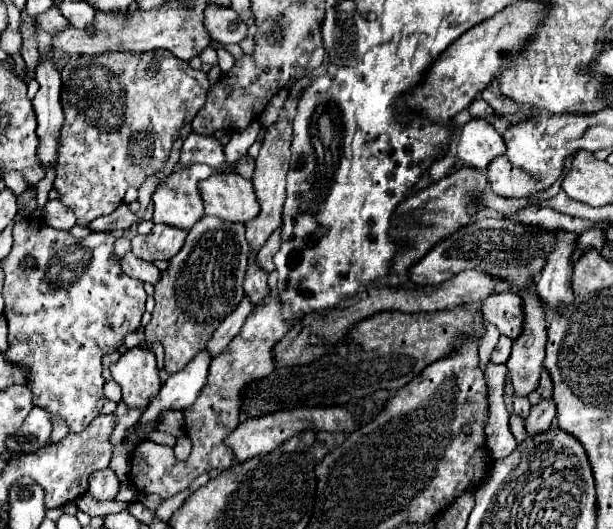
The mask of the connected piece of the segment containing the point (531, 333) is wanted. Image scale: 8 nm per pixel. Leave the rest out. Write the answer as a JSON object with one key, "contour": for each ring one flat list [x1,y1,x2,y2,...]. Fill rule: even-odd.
{"contour":[[520,292,524,296,524,336,514,342,512,356,506,362,516,396,526,398,538,388,540,374,544,370,544,346,546,346,546,318,544,308,530,292]]}

